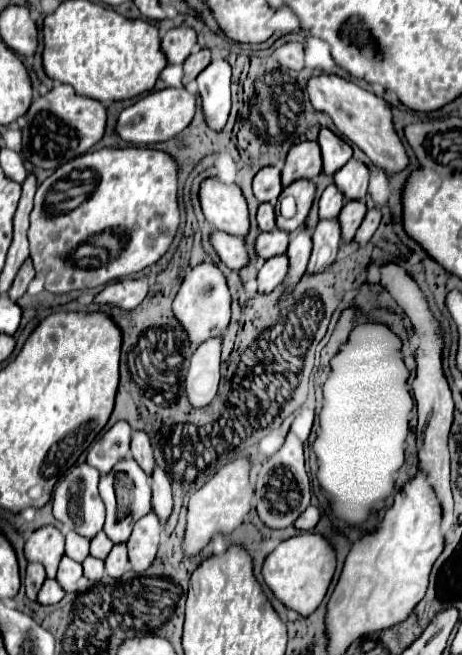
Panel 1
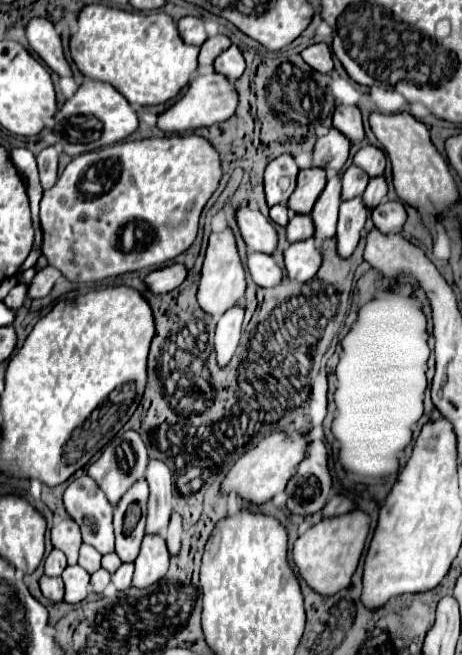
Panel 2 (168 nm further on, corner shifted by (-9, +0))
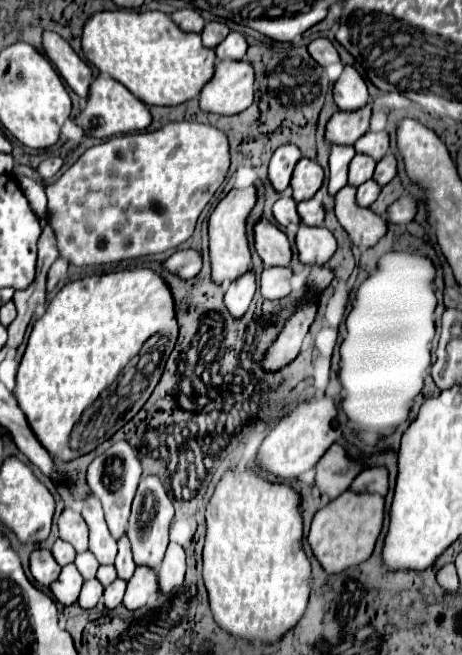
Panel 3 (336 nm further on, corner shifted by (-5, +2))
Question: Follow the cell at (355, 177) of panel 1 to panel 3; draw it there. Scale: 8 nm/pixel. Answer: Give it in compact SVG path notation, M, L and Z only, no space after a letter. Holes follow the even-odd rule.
M368 131L354 143L354 147L356 147L358 153L370 155L376 161L380 161L390 147L390 135L388 135L388 131L378 131L378 133Z

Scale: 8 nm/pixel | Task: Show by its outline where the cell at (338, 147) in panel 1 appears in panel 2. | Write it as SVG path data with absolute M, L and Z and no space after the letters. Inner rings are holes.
M338 105L332 117L332 125L352 141L352 145L360 143L364 139L364 125L362 125L362 115L356 107L344 107Z

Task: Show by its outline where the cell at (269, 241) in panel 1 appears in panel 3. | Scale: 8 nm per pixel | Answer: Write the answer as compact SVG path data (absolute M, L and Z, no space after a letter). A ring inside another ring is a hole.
M316 199L298 203L298 213L300 213L300 217L302 217L302 223L308 223L310 227L322 225L322 223L324 223L324 217L326 217L324 205L322 205L320 201L316 201Z

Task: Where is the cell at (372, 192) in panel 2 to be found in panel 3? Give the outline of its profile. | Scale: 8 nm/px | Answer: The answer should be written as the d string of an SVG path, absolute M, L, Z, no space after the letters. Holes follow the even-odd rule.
M384 155L384 159L382 161L378 161L378 165L376 165L376 171L374 171L374 181L376 183L380 183L380 185L386 185L386 183L390 183L392 179L394 179L394 175L396 175L396 169L398 169L398 161L396 161L396 157L394 155Z

